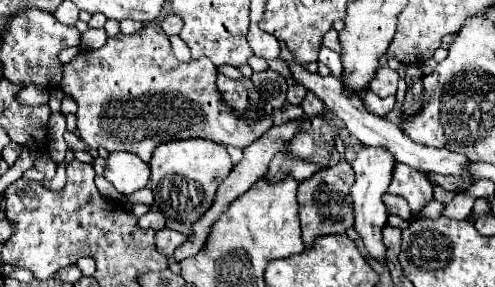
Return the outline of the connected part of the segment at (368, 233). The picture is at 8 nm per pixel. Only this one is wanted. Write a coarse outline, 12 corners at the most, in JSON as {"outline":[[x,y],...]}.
{"outline":[[363,145],[351,163],[355,231],[367,253],[387,263],[383,193],[395,159]]}

